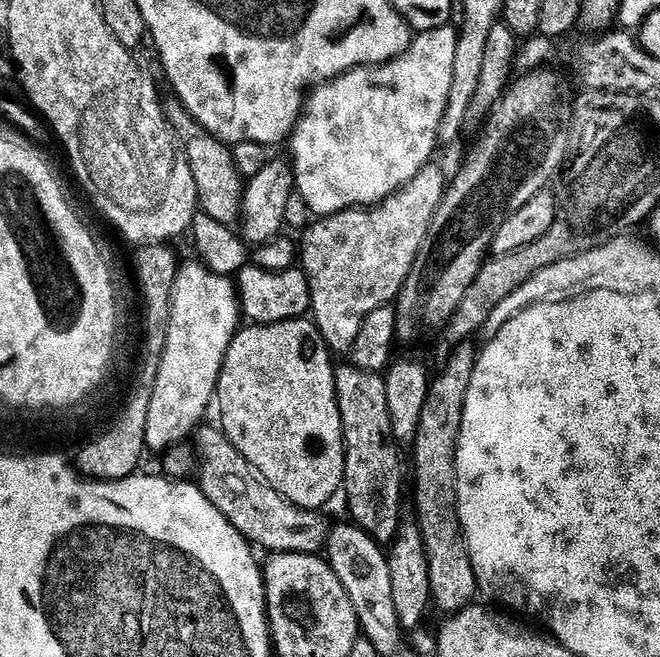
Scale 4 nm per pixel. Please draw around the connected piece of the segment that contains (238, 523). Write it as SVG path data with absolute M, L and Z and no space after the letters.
M197 427L194 432L198 450L198 483L201 490L218 506L221 514L235 526L257 549L265 548L265 553L310 552L319 553L327 545L330 524L320 517L319 511L300 508L284 499L244 455L236 449L219 427Z

